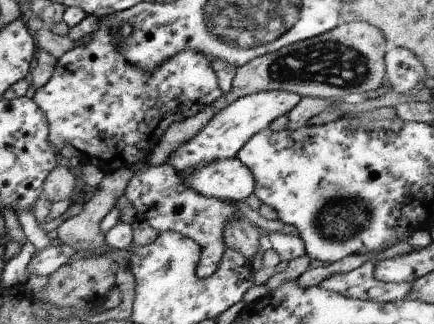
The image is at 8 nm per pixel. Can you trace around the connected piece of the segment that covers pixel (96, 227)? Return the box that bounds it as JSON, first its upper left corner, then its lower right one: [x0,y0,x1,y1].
[56,167,133,250]

